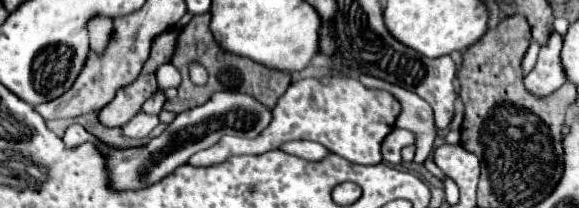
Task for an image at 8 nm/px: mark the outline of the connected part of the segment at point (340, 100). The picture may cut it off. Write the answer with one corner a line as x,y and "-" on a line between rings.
332,74
322,78
304,78
286,90
272,110
274,118
270,126
254,140
238,136
222,136
218,144
200,150
188,162
194,166
220,164
238,154
264,154
290,140
312,140
326,146
330,152
340,154
354,164
380,164
382,140
392,132
396,118
400,116
398,100
386,90
366,88
358,78

